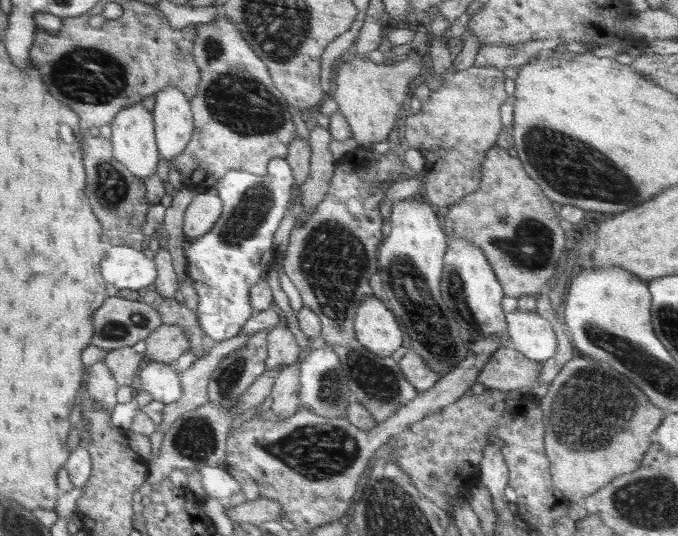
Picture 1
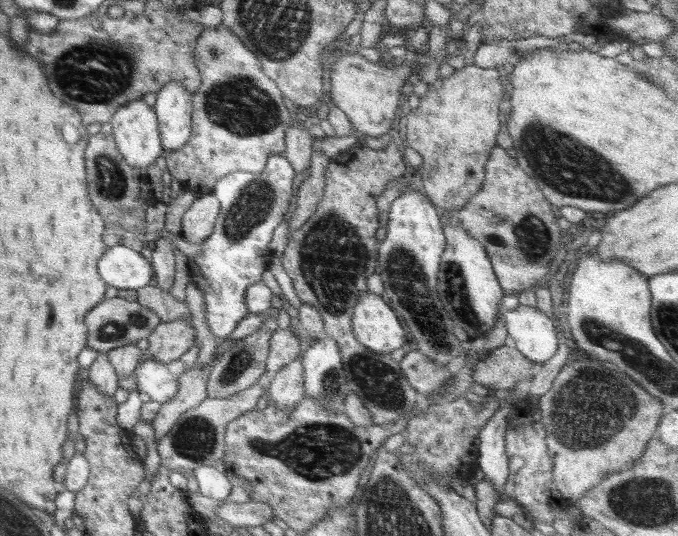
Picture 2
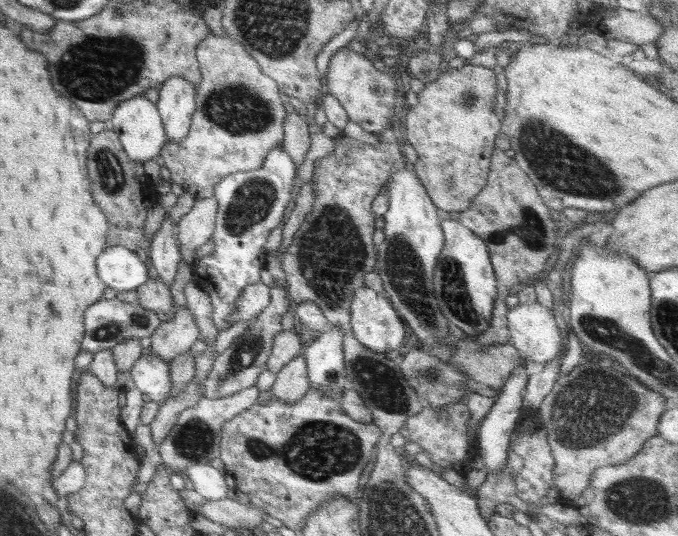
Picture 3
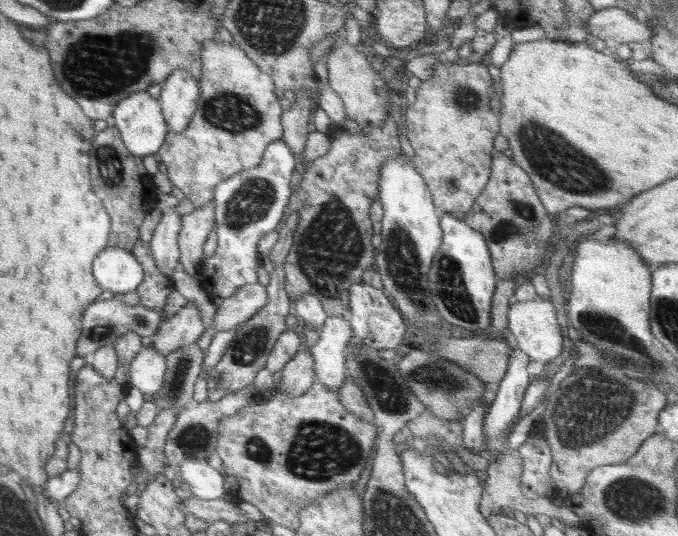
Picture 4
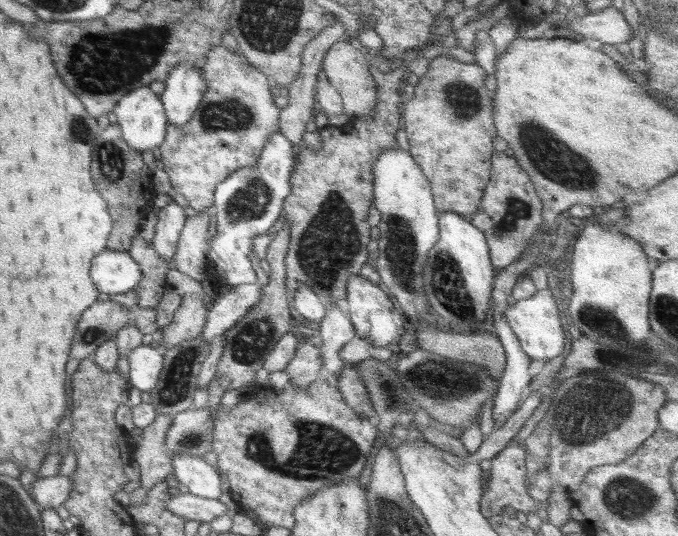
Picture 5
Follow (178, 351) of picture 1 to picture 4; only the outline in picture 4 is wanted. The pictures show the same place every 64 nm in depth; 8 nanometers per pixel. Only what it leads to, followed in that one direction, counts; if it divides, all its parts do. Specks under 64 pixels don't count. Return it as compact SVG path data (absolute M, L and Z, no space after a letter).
M186 304L178 313L163 321L152 336L151 348L166 356L180 347L195 343L205 331L205 326L196 306Z

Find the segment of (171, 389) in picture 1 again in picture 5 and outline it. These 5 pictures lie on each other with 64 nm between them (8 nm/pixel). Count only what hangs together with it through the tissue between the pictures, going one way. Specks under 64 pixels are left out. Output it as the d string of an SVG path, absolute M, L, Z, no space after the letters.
M155 344L137 346L127 360L130 365L129 382L133 388L149 392L158 384L164 363L162 350Z

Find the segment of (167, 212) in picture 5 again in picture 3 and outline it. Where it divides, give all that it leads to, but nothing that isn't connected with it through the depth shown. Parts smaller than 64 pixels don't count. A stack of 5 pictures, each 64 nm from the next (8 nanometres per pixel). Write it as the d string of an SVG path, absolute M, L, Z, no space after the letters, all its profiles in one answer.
M166 216L149 245L151 250L150 262L152 262L154 270L158 273L158 278L168 286L174 283L176 270L181 258L174 239L175 232L177 232L177 224Z

